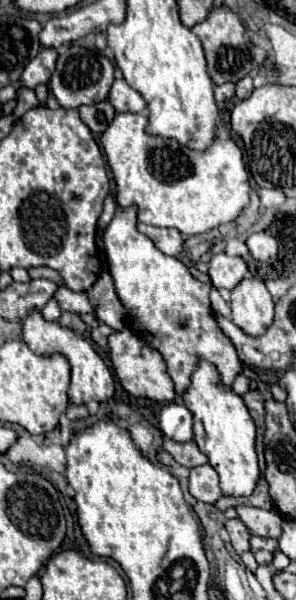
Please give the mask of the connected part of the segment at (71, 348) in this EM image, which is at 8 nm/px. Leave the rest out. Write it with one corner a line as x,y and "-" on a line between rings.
34,308
22,320
22,338
30,346
30,350
36,352
36,354
56,354
58,352
58,354
64,354
68,358
70,368
72,368
72,382
70,382
68,396
70,396
72,402
76,402
76,404
88,404
90,400
106,402
106,400
110,400
114,396
112,372
104,364
104,360
98,356
94,346
86,338
76,334
74,330
62,326
60,322
44,320
42,312
38,308

